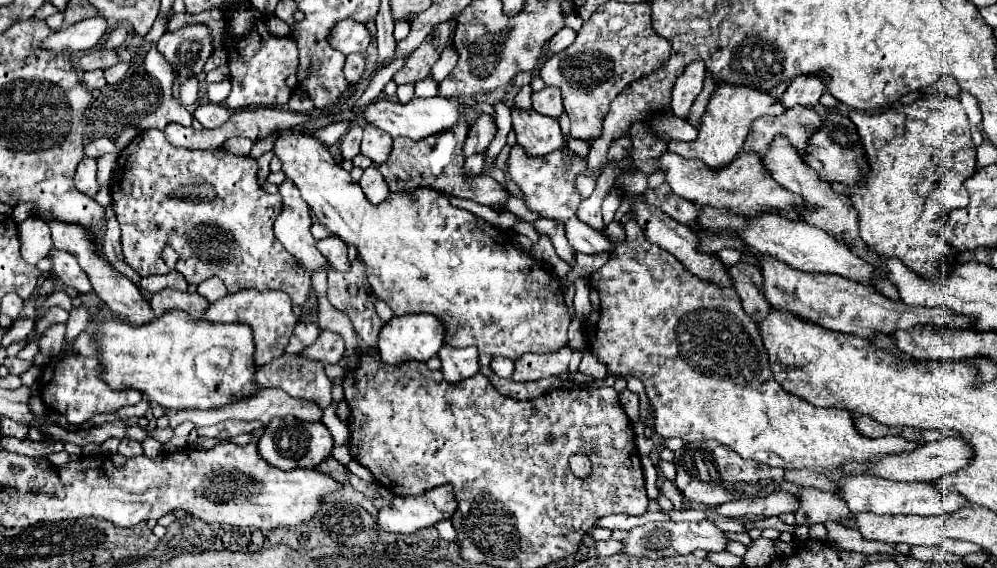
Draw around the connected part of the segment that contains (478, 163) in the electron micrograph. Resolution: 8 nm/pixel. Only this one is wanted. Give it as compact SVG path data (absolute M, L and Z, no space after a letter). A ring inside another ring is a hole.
M482 154L466 158L466 162L464 162L464 172L466 172L466 176L478 176L478 174L482 172Z

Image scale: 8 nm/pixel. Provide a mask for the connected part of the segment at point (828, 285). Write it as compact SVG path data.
M758 256L762 274L764 274L764 292L768 302L782 312L818 324L826 330L854 334L860 338L868 338L874 332L884 332L888 336L894 334L896 328L914 328L918 324L928 326L950 326L950 328L972 328L972 320L966 316L954 316L946 312L946 308L916 308L906 306L902 302L888 300L880 296L872 286L858 284L854 280L846 280L838 274L824 274L824 272L802 272L780 260L770 256Z

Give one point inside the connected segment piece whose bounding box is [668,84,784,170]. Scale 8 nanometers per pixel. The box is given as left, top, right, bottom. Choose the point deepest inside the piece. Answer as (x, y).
(731, 110)

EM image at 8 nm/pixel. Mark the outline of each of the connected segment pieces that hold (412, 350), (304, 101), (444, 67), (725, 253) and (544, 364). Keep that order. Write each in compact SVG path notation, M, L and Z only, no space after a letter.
M404 314L394 316L390 322L386 322L378 334L378 350L380 358L386 364L402 364L406 360L418 360L424 362L438 354L438 348L444 342L444 328L442 322L436 320L432 314Z
M294 92L290 102L288 102L288 108L292 112L298 112L298 114L308 114L308 112L314 110L314 104L312 104L312 100L304 92Z
M446 46L444 52L442 52L442 56L440 56L440 60L432 66L430 78L436 80L436 82L440 82L442 78L446 78L446 76L452 72L456 60L458 60L458 52L456 52L456 48L454 48L454 46Z
M724 248L718 252L718 257L724 264L728 264L729 266L733 266L740 262L741 253L732 248Z
M570 344L550 352L550 354L522 354L514 362L514 380L538 380L548 378L552 374L568 372L568 364L572 358Z

